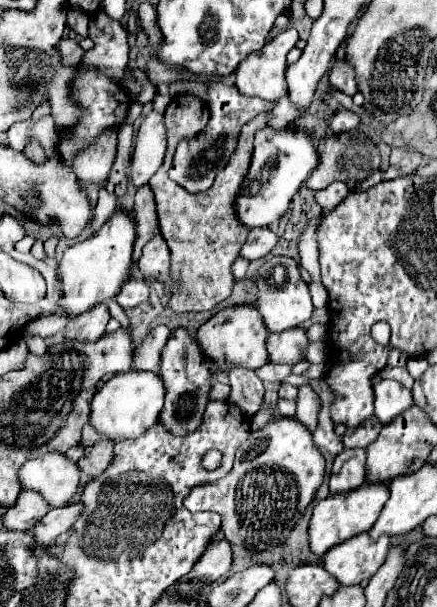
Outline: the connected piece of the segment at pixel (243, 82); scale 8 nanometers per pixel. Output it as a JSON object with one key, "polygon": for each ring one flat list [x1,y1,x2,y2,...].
{"polygon":[[287,28,281,34,277,34,271,42,267,42,261,50,255,54,249,54,237,68,237,80,235,86,239,92,245,96,257,96,263,100,277,102,279,98,287,96,287,80,285,80,285,70,287,70,287,52,297,44,299,34,295,28]]}

